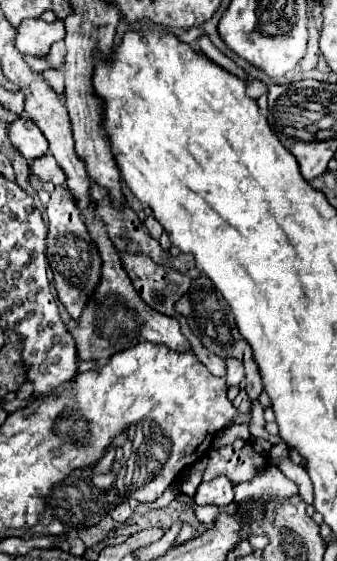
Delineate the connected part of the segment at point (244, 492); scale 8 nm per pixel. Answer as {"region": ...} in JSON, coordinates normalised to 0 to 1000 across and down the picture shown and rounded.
{"region":[[[813,827],[789,831],[789,845],[766,845],[766,852],[748,852],[739,859],[721,859],[694,866],[694,895],[715,895],[754,886],[866,888],[878,884],[878,863],[855,856]]]}

